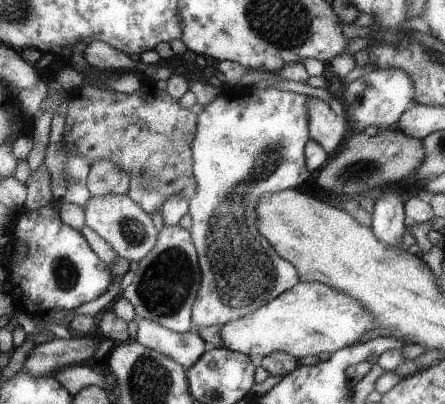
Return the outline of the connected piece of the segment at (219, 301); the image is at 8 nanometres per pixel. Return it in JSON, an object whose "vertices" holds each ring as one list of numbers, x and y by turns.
{"vertices":[[232,86,223,91,223,94,210,105,204,107,203,112,199,115,198,129,195,139,191,145,194,151,194,173,197,181,197,189,194,197,189,201,189,214,192,217,192,227,190,229,193,235,195,246,199,253,199,264,201,265,202,281,199,294,193,305,193,331,196,331,196,325,199,327,208,327,209,325,220,325,224,327,230,322,242,319,247,315,253,314,285,291,291,290,295,285,301,282,299,269,288,260,280,257,275,247,260,233,257,227,257,203,265,193,279,192,288,188,298,187,302,185,312,172,307,166,306,146,311,140,311,131,309,128,308,104,309,97,304,94,297,94,289,91,278,91,278,89,255,89,252,86]]}

